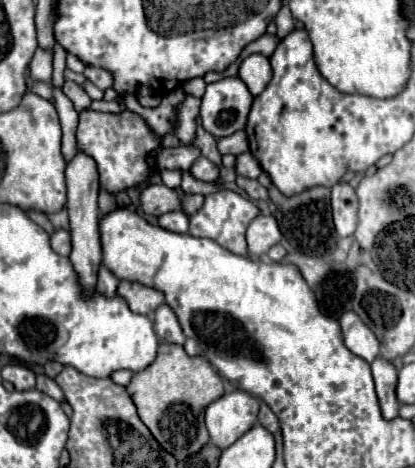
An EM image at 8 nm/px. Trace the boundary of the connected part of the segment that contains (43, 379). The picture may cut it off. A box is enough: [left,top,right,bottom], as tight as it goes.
[37,376,67,402]

